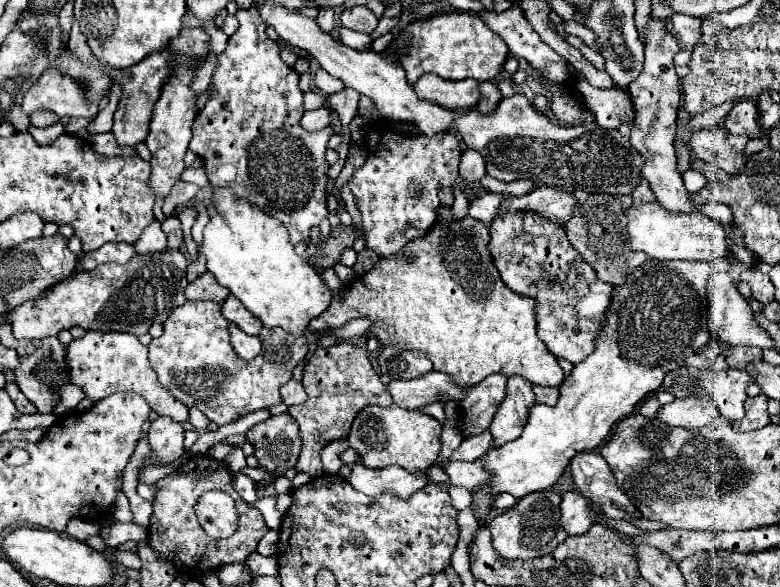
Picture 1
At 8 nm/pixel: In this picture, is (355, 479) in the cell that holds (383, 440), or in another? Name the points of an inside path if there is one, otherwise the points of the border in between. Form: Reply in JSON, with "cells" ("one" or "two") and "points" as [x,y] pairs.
{"cells":"two","points":[[359,461],[365,467],[370,467],[372,470],[399,466],[409,473],[426,472]]}

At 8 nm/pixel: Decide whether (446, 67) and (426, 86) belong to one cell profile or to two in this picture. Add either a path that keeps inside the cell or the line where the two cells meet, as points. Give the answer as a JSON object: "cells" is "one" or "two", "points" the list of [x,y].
{"cells":"two","points":[[413,86],[427,73],[441,76],[449,81],[473,78],[480,82]]}

